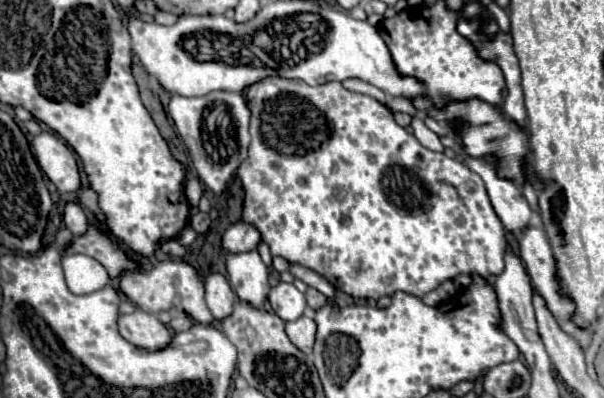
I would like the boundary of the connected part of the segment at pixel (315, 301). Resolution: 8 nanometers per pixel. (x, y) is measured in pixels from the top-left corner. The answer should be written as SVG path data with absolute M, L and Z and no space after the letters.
M308 288L308 290L306 290L306 302L308 302L308 306L310 306L310 308L318 310L320 306L324 306L324 304L326 304L326 296L324 296L324 294L320 294L316 288Z

